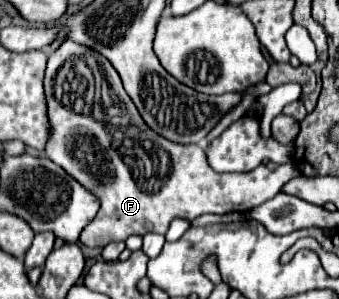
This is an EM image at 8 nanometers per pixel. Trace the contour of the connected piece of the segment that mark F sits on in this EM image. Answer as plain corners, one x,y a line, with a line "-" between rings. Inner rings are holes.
64,41
48,57
46,65
44,89
48,119
52,123
46,155
102,201
98,215
80,235
86,247
104,247
110,241
126,241
130,235
164,235
174,217
194,221
204,213
252,211
278,195
282,185
300,175
292,161
279,165
274,171
262,164
250,173
216,173
210,169
200,145
178,145
150,131
122,85
118,85
118,81
114,85
118,77
114,71
106,57
74,41
-
96,71
104,71
104,77
98,85
98,93
92,93
86,81
96,81
-
102,83
110,87
110,91
104,91
112,93
110,97
102,97
-
76,137
90,137
92,153
78,157

